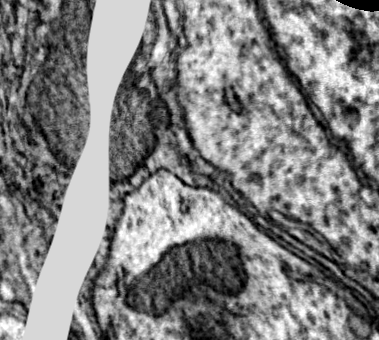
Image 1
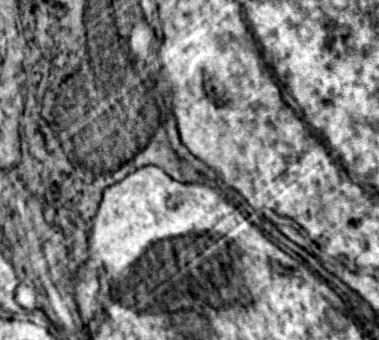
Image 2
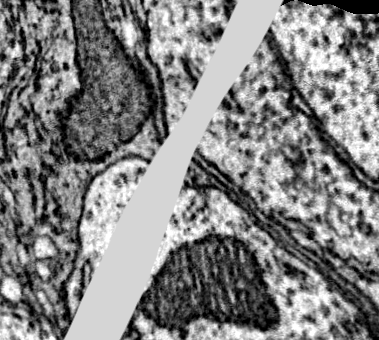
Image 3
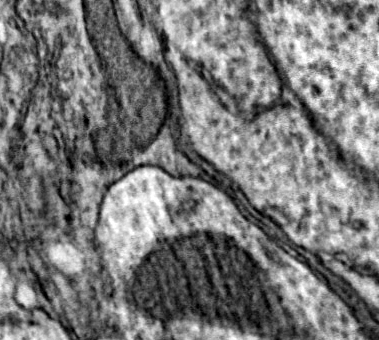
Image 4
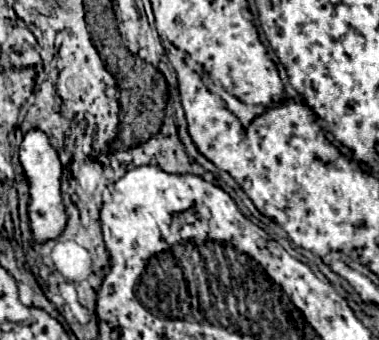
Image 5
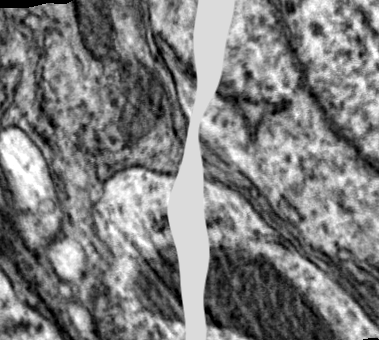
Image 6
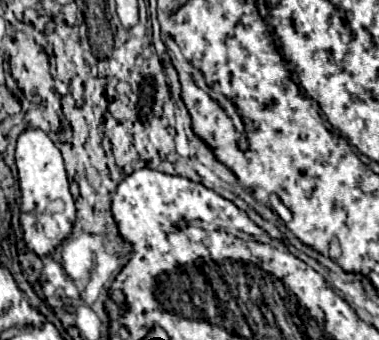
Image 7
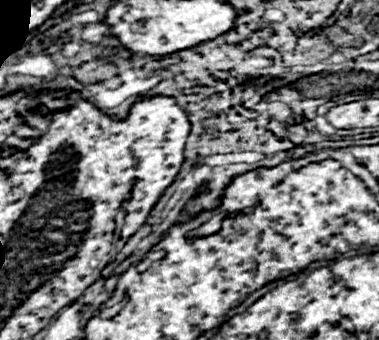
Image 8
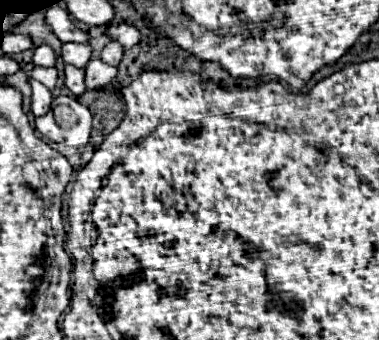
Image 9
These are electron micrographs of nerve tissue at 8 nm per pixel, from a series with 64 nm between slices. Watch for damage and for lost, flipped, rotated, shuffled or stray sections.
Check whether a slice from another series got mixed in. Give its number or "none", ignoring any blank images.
9

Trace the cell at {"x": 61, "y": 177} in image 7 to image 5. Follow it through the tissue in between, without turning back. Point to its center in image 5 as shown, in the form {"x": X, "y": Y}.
{"x": 48, "y": 217}

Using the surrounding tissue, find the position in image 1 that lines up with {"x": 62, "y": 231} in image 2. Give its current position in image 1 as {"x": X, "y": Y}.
{"x": 43, "y": 225}

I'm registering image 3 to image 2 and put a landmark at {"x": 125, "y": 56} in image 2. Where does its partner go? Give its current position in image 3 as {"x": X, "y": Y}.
{"x": 110, "y": 49}

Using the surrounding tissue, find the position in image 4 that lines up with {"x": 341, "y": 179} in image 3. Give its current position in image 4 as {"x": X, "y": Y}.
{"x": 333, "y": 175}

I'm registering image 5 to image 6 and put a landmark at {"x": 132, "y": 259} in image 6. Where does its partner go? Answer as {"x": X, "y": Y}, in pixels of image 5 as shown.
{"x": 143, "y": 260}

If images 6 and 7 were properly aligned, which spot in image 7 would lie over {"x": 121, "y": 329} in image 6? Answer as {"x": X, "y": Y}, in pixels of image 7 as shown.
{"x": 126, "y": 329}

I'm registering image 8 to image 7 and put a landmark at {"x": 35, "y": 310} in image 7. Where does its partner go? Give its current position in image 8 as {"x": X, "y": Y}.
{"x": 57, "y": 9}

